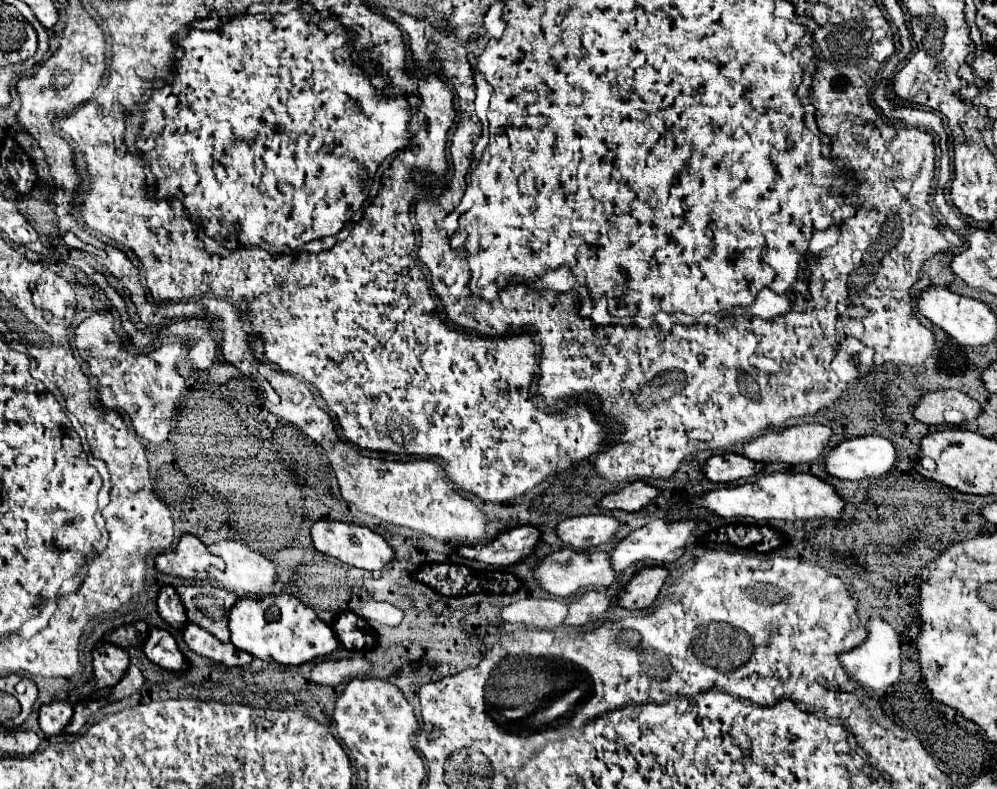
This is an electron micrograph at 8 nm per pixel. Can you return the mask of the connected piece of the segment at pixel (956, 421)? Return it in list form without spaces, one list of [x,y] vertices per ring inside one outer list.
[[[937,390],[937,392],[929,392],[925,394],[919,404],[913,410],[913,416],[919,422],[925,422],[929,426],[949,426],[957,427],[964,421],[975,420],[981,416],[981,404],[977,400],[973,400],[971,396],[959,392],[959,390]]]

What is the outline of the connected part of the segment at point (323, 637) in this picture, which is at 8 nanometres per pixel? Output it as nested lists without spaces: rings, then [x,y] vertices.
[[[263,596],[263,598],[239,598],[229,612],[231,642],[251,656],[263,662],[277,662],[281,666],[301,666],[313,658],[321,658],[339,650],[329,624],[325,624],[311,608],[301,604],[295,596]]]

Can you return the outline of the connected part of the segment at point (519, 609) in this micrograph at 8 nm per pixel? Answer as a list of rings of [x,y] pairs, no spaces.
[[[527,598],[515,604],[509,604],[501,610],[501,618],[513,624],[531,624],[535,628],[557,628],[563,624],[569,606],[561,600],[541,600],[541,598]]]

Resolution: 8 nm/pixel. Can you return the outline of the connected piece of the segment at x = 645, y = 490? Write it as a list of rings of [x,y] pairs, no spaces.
[[[631,482],[627,484],[623,490],[619,492],[613,492],[613,494],[607,494],[599,506],[605,508],[605,510],[615,510],[615,508],[621,508],[621,510],[627,510],[627,512],[639,512],[643,508],[647,508],[657,496],[661,494],[659,488],[651,486],[651,484],[645,484],[645,482]]]

